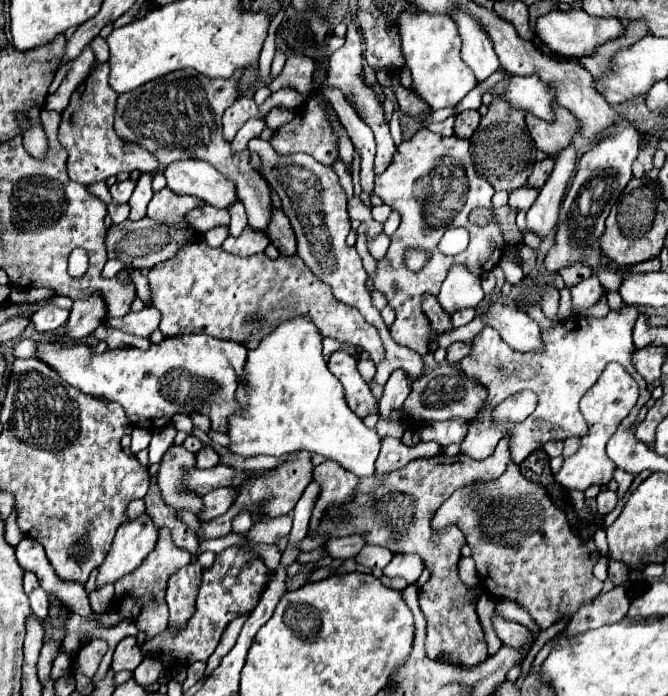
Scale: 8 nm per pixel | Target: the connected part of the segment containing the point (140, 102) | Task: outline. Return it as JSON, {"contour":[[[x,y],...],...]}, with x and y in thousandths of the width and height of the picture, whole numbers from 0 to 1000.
{"contour":[[[262,102],[262,105],[253,105],[241,114],[217,119],[214,125],[208,125],[202,131],[178,136],[175,162],[172,162],[172,188],[181,200],[214,208],[226,223],[235,226],[235,231],[241,237],[253,237],[265,228],[304,228],[304,231],[316,234],[328,249],[334,249],[340,257],[346,257],[352,263],[352,274],[367,295],[376,326],[397,332],[397,326],[403,320],[403,306],[406,306],[406,286],[403,286],[400,263],[394,260],[391,251],[385,251],[376,243],[373,217],[367,217],[361,223],[346,220],[343,203],[337,203],[331,194],[331,165],[358,139],[355,136],[358,111],[361,111],[361,102],[355,102],[346,114],[319,114],[316,116],[304,108],[298,108],[295,102]]]}

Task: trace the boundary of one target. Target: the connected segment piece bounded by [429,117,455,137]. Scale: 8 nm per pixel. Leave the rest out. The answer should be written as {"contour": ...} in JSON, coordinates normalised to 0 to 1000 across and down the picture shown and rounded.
{"contour":[[[672,168],[672,171],[666,171],[663,177],[648,177],[648,180],[642,180],[642,185],[645,188],[651,188],[651,191],[657,191],[657,194],[666,194],[666,197],[672,197],[672,194],[678,194],[678,168]]]}

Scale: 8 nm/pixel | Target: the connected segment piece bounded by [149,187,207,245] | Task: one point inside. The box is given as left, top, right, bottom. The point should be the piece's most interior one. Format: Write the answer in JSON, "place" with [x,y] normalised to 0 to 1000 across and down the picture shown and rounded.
{"place":[249,297]}

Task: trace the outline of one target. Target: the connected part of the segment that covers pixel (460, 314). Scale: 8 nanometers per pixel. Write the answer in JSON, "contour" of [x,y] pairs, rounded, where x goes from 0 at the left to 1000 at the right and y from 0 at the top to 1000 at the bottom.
{"contour":[[[696,443],[687,447],[683,447],[677,454],[675,460],[680,471],[690,470],[705,463],[713,454],[710,443]]]}

